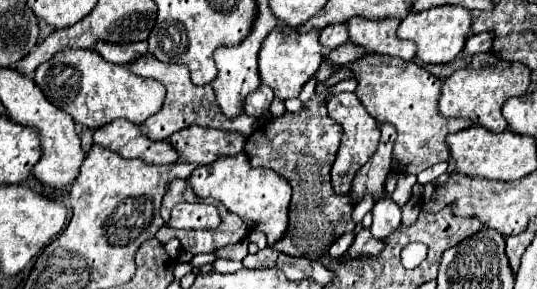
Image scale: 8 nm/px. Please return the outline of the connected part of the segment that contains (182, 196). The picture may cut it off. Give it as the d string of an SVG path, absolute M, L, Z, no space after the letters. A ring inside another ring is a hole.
M176 178L176 180L172 180L170 182L170 188L168 188L168 192L166 192L166 196L164 196L164 200L162 200L162 218L168 222L168 218L170 218L170 210L178 204L178 202L208 202L208 204L212 204L212 200L202 200L202 198L198 198L196 194L194 194L194 190L190 190L190 184L188 184L188 180L182 180L182 178Z

